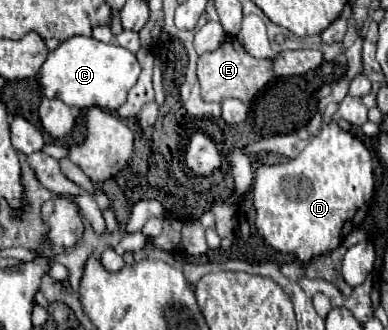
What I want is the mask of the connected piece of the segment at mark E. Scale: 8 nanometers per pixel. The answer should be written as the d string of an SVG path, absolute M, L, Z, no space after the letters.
M225 36L225 42L207 54L201 54L197 60L197 80L201 84L203 102L223 102L227 98L237 98L245 104L275 76L273 60L253 58L235 36Z

